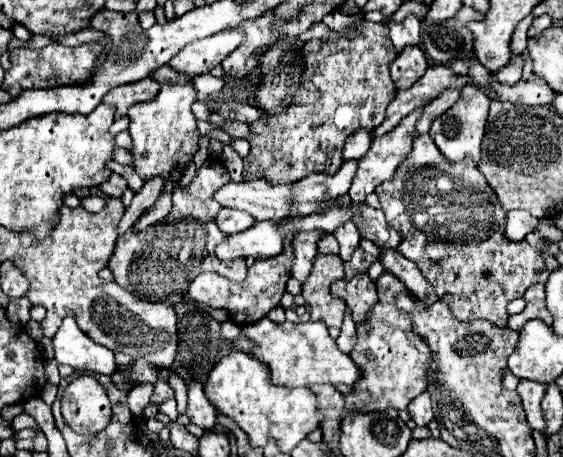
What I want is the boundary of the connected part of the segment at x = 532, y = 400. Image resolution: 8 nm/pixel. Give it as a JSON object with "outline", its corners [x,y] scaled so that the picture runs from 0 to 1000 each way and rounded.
{"outline":[[[927,829],[917,856],[927,869],[927,886],[931,886],[934,917],[941,926],[941,934],[952,939],[952,943],[959,943],[959,947],[966,947],[970,926],[966,926],[966,908],[963,908],[963,895],[959,895],[959,877],[966,869],[970,842],[966,838],[948,838],[948,834]]]}

